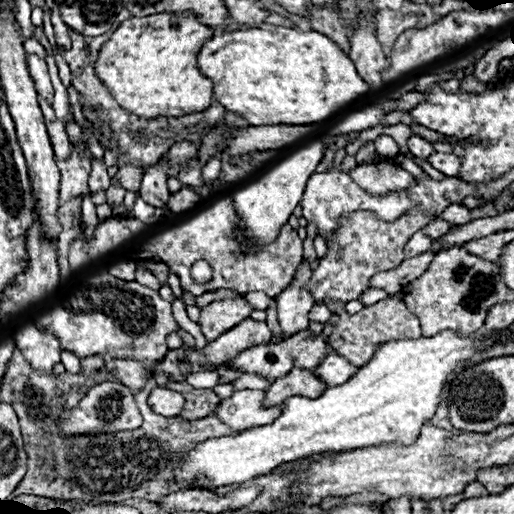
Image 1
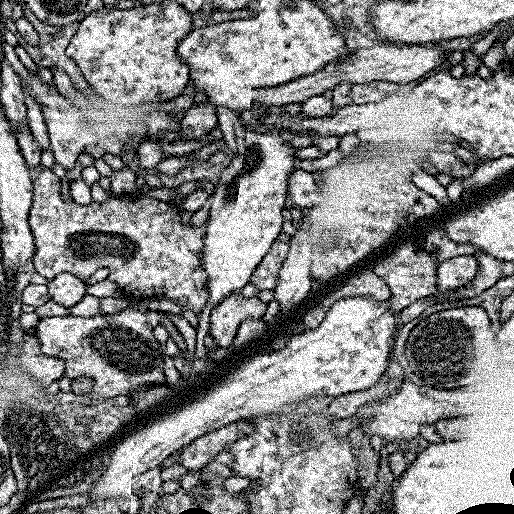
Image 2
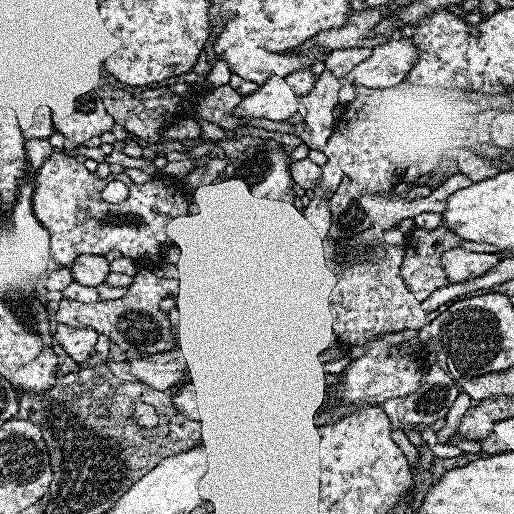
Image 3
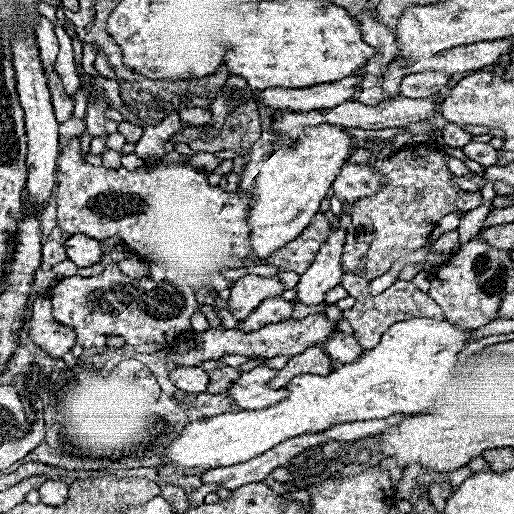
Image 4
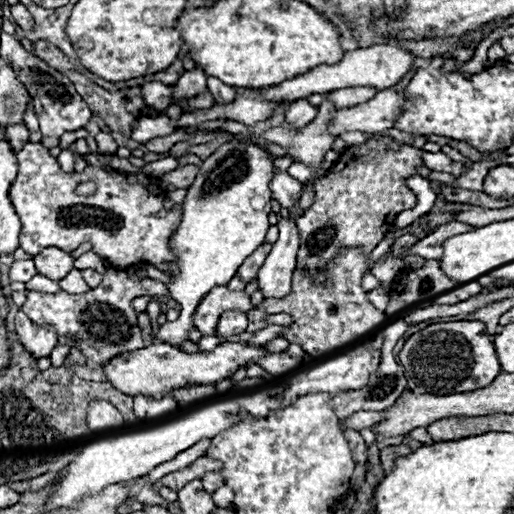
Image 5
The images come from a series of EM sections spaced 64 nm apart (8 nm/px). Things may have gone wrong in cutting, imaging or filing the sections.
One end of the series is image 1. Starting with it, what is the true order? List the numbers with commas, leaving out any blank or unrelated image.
1, 4, 2, 5, 3

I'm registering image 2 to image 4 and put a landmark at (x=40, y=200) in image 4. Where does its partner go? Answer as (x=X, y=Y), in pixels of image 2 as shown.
(x=19, y=245)

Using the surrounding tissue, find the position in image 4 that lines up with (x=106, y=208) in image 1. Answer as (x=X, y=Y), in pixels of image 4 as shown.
(x=100, y=162)

